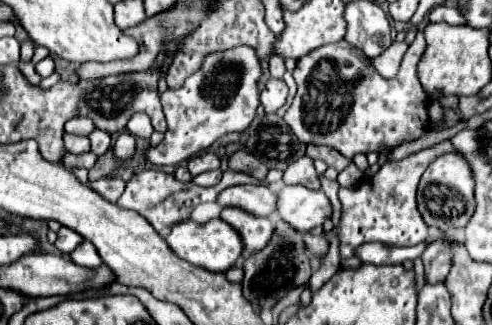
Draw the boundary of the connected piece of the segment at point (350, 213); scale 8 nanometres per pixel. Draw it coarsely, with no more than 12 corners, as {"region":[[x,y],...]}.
{"region":[[450,141],[380,167],[340,189],[342,259],[356,247],[418,245],[416,209],[426,167]]}

